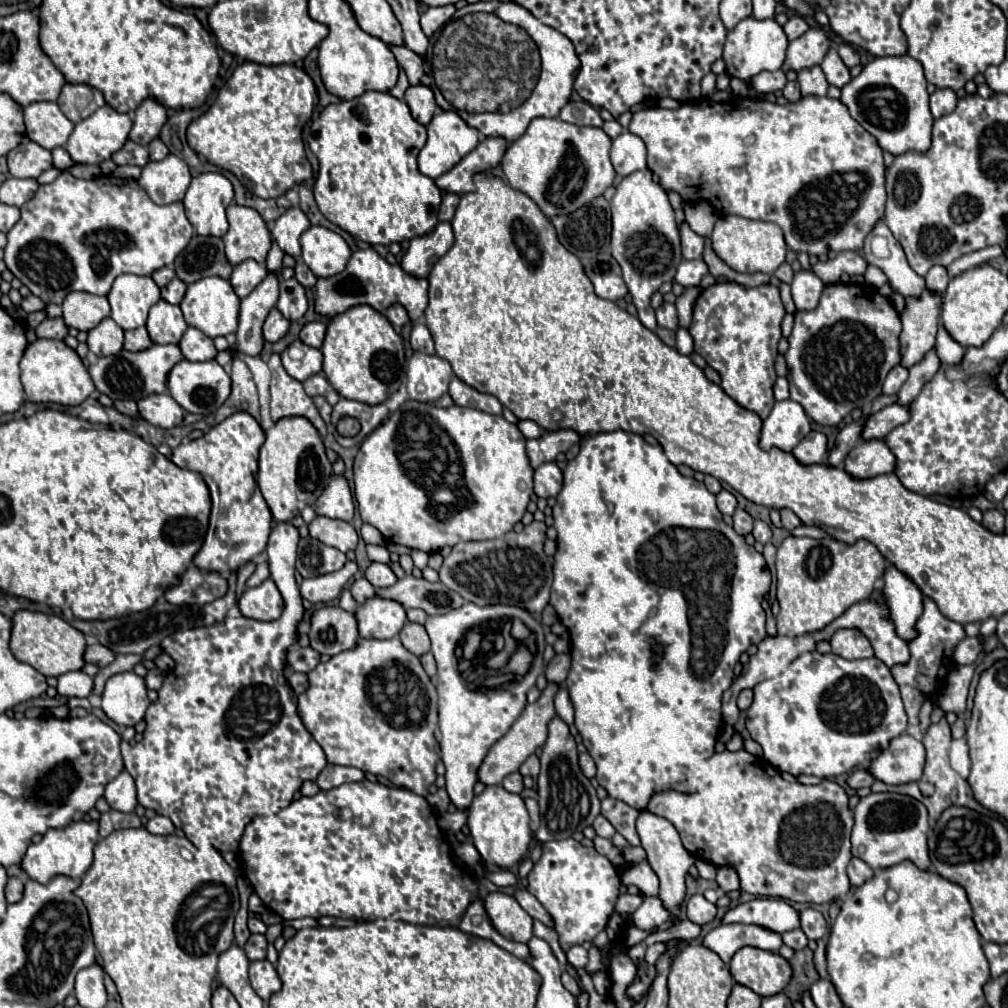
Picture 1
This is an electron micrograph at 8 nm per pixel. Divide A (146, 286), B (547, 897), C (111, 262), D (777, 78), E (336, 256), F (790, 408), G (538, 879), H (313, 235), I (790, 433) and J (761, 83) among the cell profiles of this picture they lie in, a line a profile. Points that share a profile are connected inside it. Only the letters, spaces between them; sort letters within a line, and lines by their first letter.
A
B G
C
D J
E H
F I

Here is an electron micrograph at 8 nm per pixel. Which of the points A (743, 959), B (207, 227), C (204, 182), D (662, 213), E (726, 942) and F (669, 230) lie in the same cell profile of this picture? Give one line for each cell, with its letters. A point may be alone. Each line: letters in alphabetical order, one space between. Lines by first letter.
A
B C
D F
E

